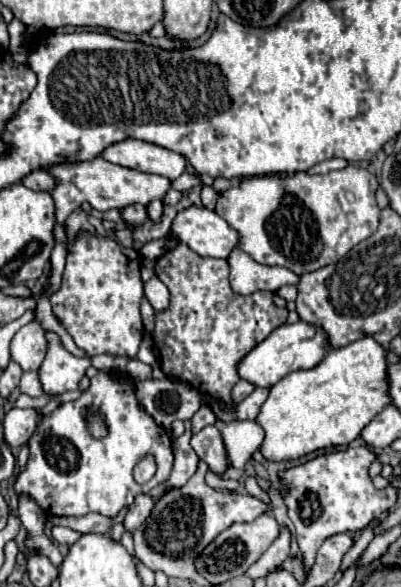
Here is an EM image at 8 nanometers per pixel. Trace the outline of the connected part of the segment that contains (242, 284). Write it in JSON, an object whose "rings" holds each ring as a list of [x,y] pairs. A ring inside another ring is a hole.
{"rings":[[[234,249],[228,257],[230,263],[230,287],[240,295],[252,295],[254,291],[278,291],[284,285],[296,285],[298,275],[284,267],[260,265],[242,249]]]}

